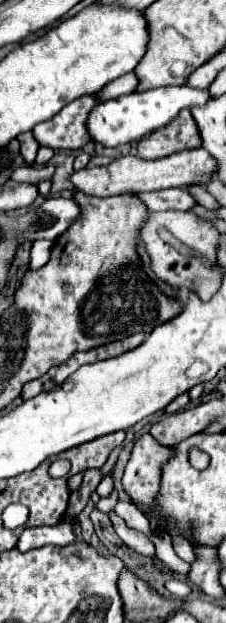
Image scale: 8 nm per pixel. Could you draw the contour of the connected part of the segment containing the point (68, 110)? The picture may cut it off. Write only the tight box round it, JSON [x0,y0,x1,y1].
[33,95,97,149]

